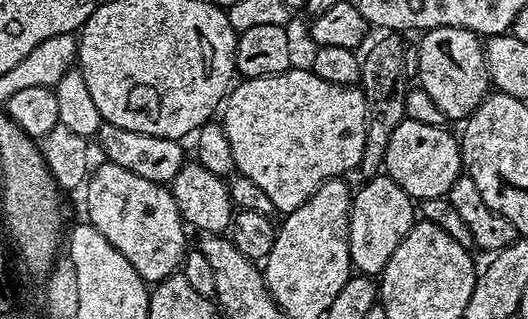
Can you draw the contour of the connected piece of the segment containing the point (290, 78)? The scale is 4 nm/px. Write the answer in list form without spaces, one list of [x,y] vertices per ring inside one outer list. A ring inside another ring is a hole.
[[[289,69],[277,75],[263,75],[262,77],[254,77],[253,79],[245,78],[243,81],[240,81],[244,83],[238,84],[239,82],[237,82],[235,86],[227,92],[226,102],[222,107],[222,115],[224,111],[222,126],[225,137],[229,139],[235,170],[239,172],[239,174],[245,175],[250,181],[254,181],[254,184],[258,185],[258,187],[266,193],[267,197],[270,197],[270,201],[273,202],[275,210],[280,213],[287,213],[298,209],[298,205],[302,205],[306,202],[324,180],[347,176],[347,171],[355,172],[357,168],[359,168],[363,146],[366,143],[368,107],[364,103],[364,94],[361,88],[356,85],[343,87],[342,85],[334,85],[330,81],[322,81],[322,77],[318,77],[310,69],[304,69],[304,71],[296,70],[297,69]]]

